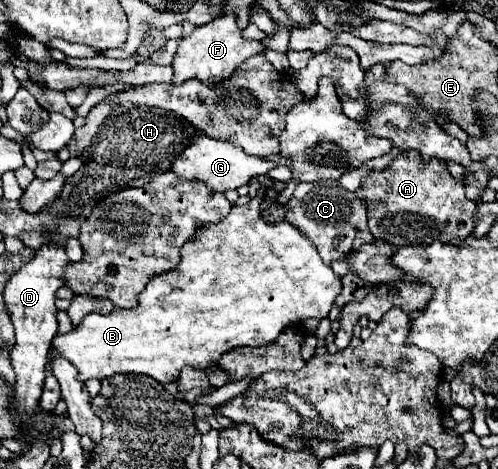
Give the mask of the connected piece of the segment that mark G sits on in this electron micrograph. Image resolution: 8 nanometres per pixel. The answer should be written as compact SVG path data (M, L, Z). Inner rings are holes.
M199 136L193 140L193 144L183 150L183 154L179 154L171 166L171 170L181 176L181 178L197 178L201 182L205 182L211 190L217 192L225 192L225 190L235 190L239 186L245 186L253 176L261 176L267 174L269 170L273 170L277 164L265 158L257 158L257 156L249 156L245 154L237 144L233 142L219 142L213 140L209 136Z

